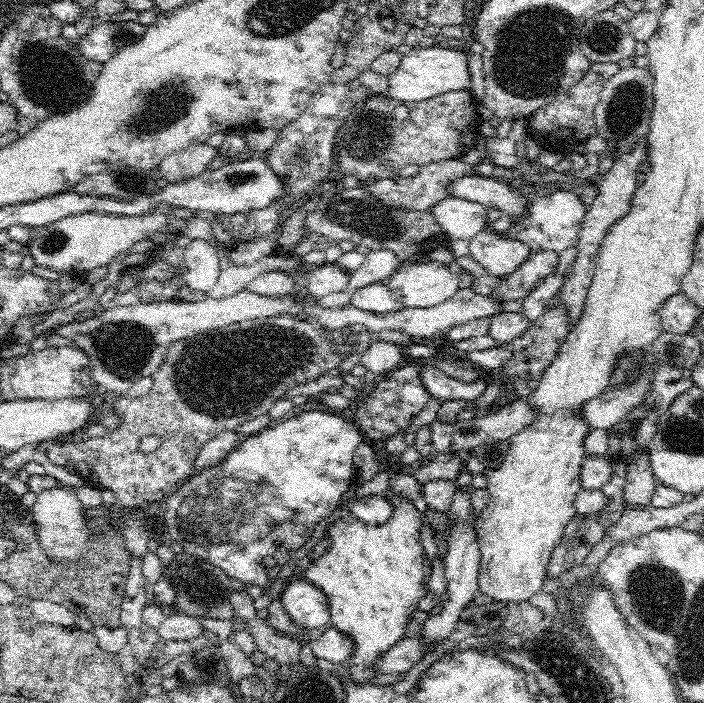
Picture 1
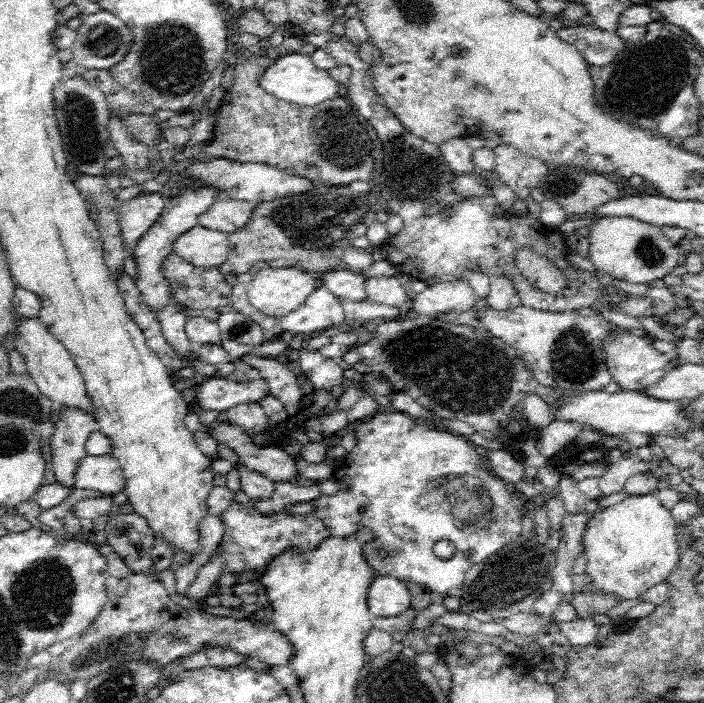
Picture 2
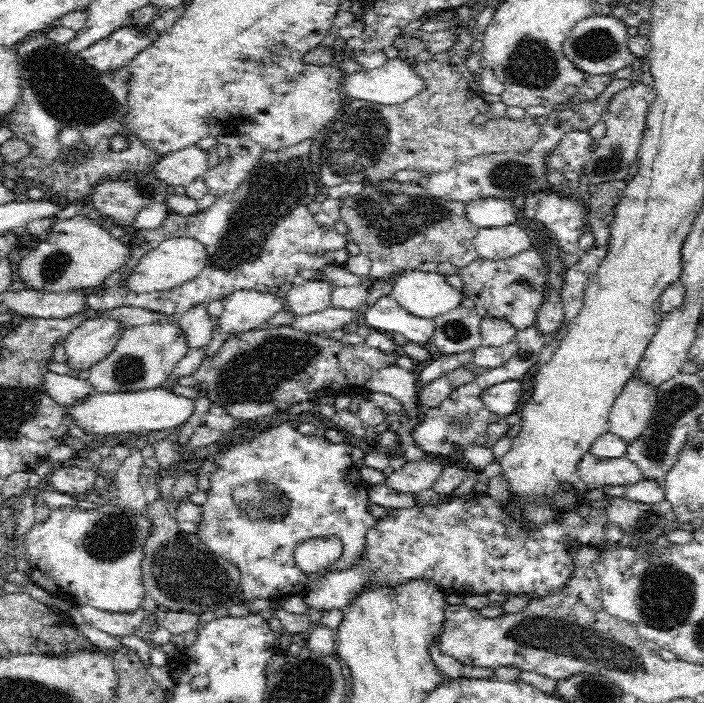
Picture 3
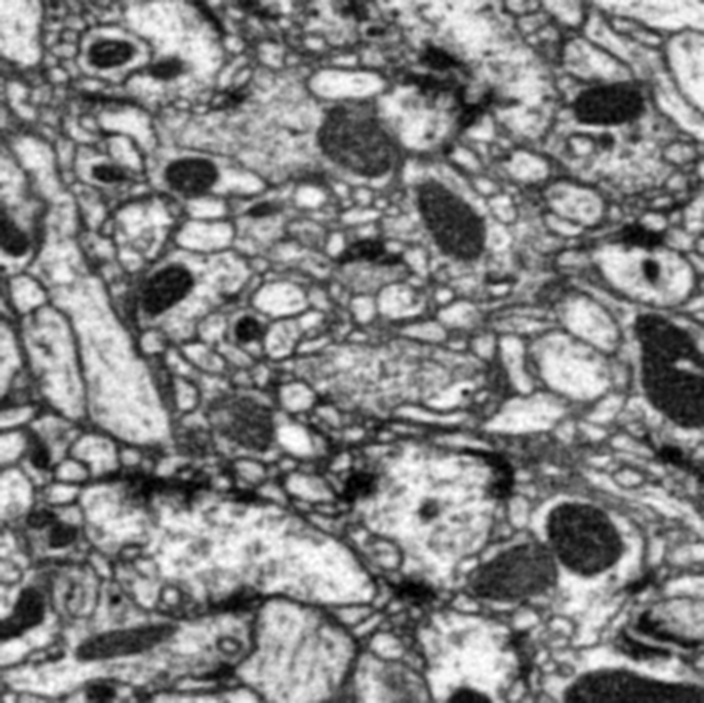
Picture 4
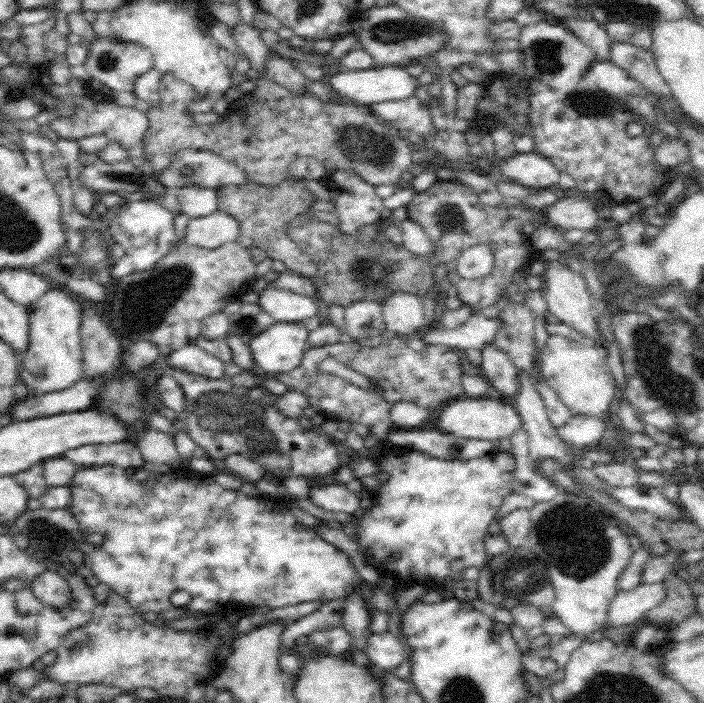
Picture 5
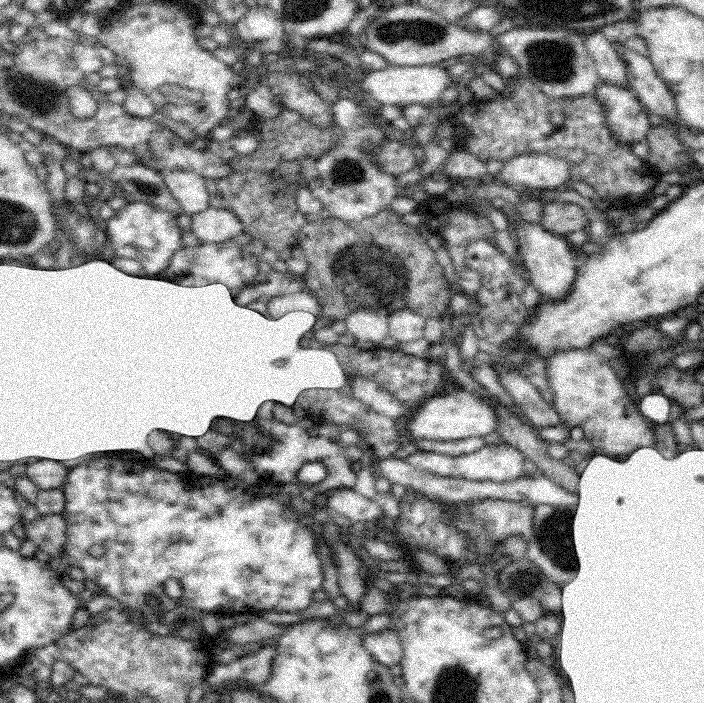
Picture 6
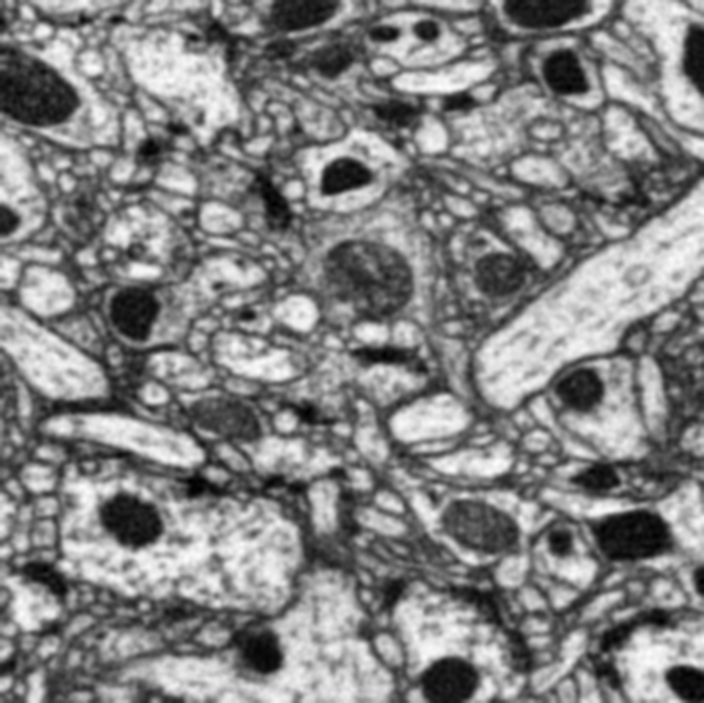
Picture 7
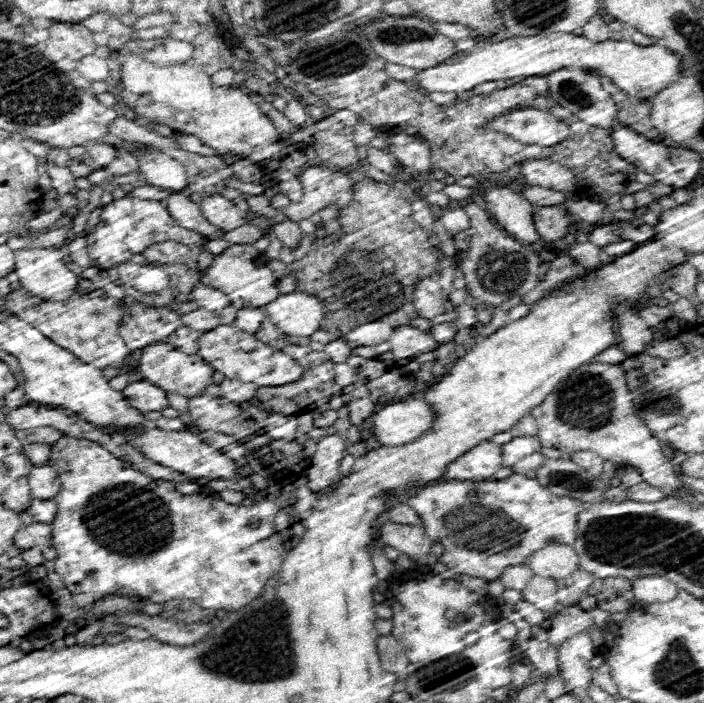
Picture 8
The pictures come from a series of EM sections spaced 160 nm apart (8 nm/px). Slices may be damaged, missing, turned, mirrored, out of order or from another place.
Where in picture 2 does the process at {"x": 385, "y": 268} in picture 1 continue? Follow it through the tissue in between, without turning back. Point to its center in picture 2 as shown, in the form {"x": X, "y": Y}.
{"x": 348, "y": 286}

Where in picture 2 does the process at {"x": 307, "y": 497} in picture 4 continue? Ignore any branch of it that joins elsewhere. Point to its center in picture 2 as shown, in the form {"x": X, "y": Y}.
{"x": 273, "y": 462}

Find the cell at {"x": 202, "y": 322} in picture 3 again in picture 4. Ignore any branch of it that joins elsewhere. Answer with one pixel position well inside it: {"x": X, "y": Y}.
{"x": 513, "y": 351}

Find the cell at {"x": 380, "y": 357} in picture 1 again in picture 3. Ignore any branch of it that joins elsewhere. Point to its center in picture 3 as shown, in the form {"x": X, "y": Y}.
{"x": 397, "y": 382}

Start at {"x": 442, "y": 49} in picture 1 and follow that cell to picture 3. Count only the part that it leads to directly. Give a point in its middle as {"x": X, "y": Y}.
{"x": 394, "y": 82}

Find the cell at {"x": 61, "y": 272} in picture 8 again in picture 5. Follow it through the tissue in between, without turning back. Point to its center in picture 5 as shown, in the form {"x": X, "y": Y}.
{"x": 55, "y": 361}

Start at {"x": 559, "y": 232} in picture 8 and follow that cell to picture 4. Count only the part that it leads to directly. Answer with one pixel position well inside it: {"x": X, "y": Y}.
{"x": 582, "y": 204}

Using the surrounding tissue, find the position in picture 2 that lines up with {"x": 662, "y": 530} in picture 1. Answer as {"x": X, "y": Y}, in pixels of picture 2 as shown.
{"x": 41, "y": 530}

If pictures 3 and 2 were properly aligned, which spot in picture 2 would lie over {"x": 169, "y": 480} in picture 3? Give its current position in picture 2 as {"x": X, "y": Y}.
{"x": 534, "y": 480}

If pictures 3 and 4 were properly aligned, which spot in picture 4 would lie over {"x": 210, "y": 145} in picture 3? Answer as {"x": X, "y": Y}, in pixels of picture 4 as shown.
{"x": 493, "y": 145}

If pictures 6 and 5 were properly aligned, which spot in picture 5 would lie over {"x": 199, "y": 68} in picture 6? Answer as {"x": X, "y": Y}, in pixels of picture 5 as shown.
{"x": 199, "y": 68}

